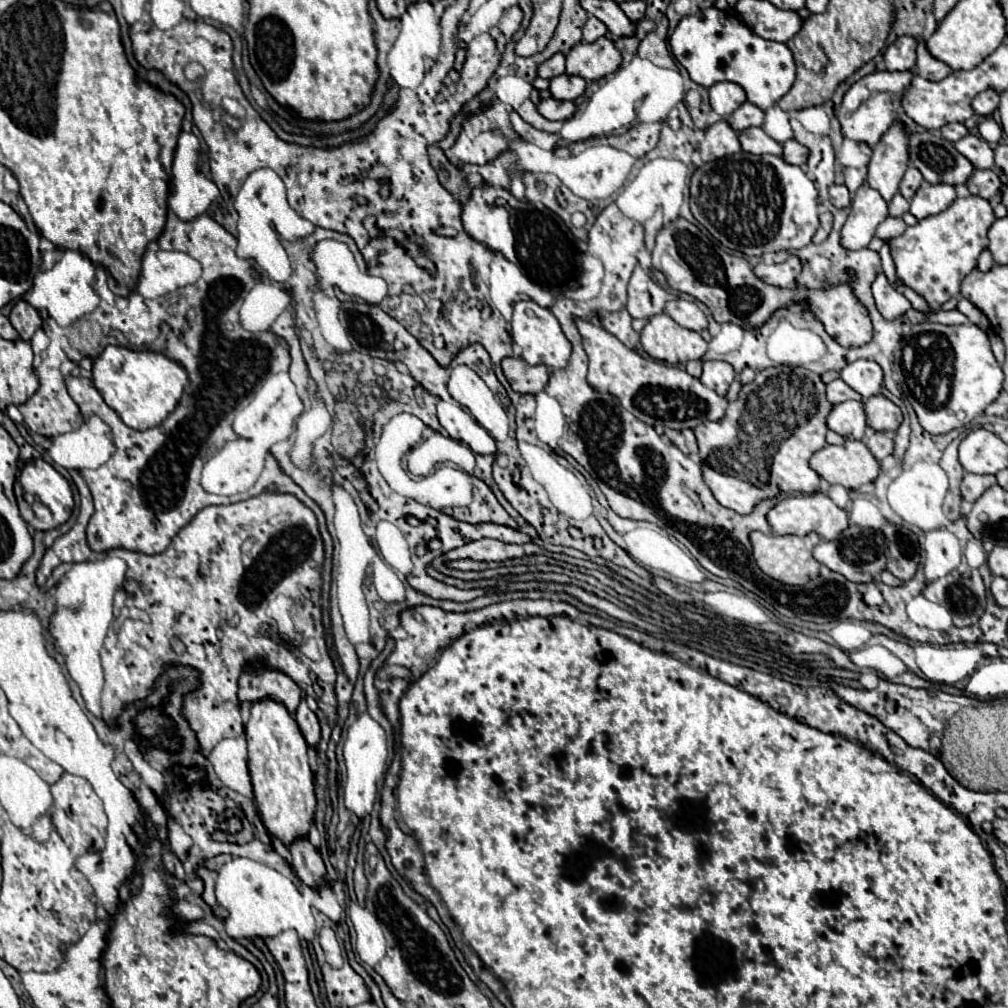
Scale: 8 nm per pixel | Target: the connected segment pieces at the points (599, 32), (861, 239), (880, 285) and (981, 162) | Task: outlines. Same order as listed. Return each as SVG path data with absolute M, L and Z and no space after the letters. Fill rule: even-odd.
M590 16L584 24L584 40L586 42L594 42L596 38L604 36L606 34L606 26L594 16Z
M862 184L852 200L850 216L842 226L840 244L846 250L866 248L874 238L876 226L884 222L886 216L888 216L888 204L876 190Z
M880 272L876 276L876 280L872 282L872 294L876 300L876 308L884 320L902 318L906 314L906 310L910 308L910 302L890 286L884 272Z
M968 134L962 140L958 140L954 146L962 156L966 156L974 164L974 168L991 169L994 166L994 152L984 138ZM988 152L990 152L990 158L988 158ZM986 160L990 164L986 164Z

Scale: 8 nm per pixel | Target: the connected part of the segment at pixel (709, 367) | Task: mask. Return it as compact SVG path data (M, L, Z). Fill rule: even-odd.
M712 360L712 362L704 362L704 372L700 376L700 382L710 390L714 390L718 396L726 396L734 376L736 372L728 362Z

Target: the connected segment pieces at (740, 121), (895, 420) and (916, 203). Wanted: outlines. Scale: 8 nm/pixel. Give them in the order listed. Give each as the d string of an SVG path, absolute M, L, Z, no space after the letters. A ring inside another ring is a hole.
M744 102L744 106L740 106L738 110L734 110L726 122L734 128L734 130L746 130L750 126L762 126L764 122L764 112L760 108L756 108L754 104L750 102Z
M882 394L872 396L866 404L866 422L876 432L896 432L902 422L900 408Z
M922 182L920 190L916 190L914 198L910 200L910 214L916 216L916 220L924 220L946 210L954 198L956 198L954 186L942 182L932 186L928 182Z

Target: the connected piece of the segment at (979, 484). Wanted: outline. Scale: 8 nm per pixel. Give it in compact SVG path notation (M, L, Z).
M966 474L962 480L962 498L966 502L976 502L984 490L988 490L990 486L996 484L994 476L980 476L980 474Z

